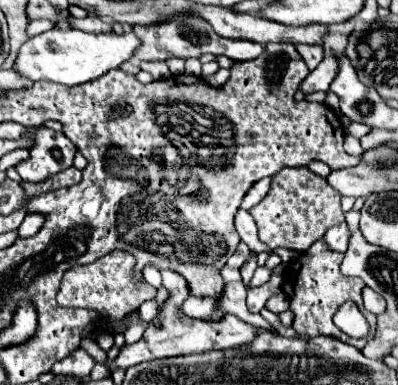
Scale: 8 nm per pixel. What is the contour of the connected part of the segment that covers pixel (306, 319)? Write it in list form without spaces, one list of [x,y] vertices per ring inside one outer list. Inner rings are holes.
[[[319,239],[317,243],[313,243],[299,259],[295,259],[293,263],[289,263],[283,271],[283,285],[281,289],[287,293],[289,301],[291,301],[291,311],[295,313],[295,321],[293,327],[301,333],[301,335],[309,335],[309,337],[317,337],[317,335],[327,335],[333,339],[339,339],[343,343],[349,345],[365,345],[373,335],[375,335],[375,325],[377,325],[377,317],[369,311],[365,311],[363,307],[363,299],[361,299],[361,289],[365,287],[365,283],[357,277],[345,277],[339,271],[339,265],[343,261],[343,253],[331,251],[329,245]],[[353,301],[357,303],[359,311],[365,315],[365,319],[369,321],[369,335],[365,339],[351,339],[349,335],[345,335],[343,331],[339,331],[333,323],[333,315],[339,309],[339,305]]]

